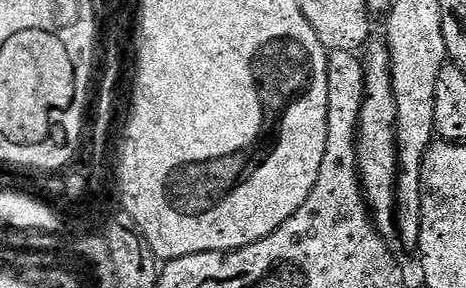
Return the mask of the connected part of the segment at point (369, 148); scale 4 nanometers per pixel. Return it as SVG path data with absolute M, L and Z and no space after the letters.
M381 41L370 42L364 52L363 62L365 65L365 100L363 109L359 113L359 125L357 126L357 160L361 170L361 190L365 192L365 202L369 204L369 210L378 231L382 236L389 237L395 231L395 212L397 210L395 201L397 192L397 106L389 72L388 46Z

